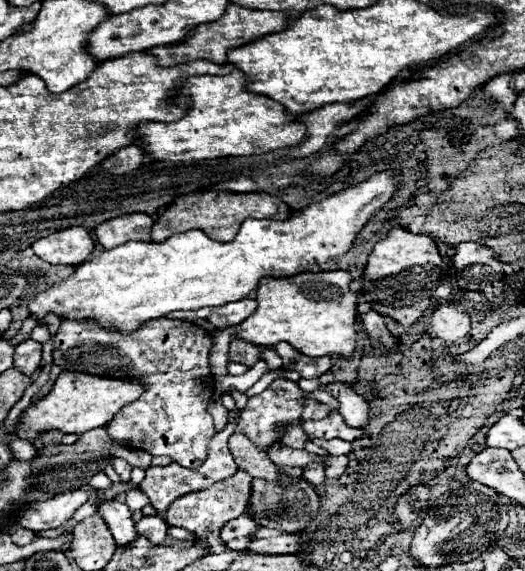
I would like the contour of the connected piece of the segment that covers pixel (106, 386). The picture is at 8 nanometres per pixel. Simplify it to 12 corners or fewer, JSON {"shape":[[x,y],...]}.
{"shape":[[61,372],[17,436],[83,434],[137,400],[141,382]]}

